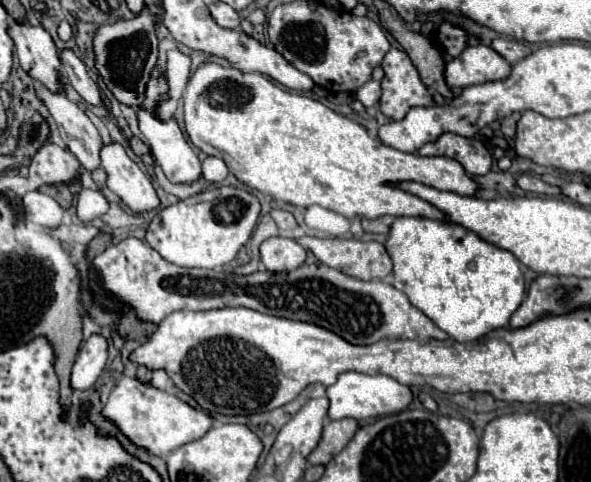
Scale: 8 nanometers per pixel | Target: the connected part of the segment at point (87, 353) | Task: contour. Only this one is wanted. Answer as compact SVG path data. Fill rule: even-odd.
M95 334L77 354L77 360L71 370L71 388L73 390L91 388L97 382L99 374L103 372L105 364L107 364L107 340Z

